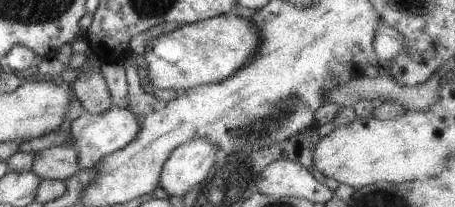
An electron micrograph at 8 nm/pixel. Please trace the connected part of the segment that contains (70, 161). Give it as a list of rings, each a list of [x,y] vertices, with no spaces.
[[[57,146],[35,151],[31,170],[37,177],[53,180],[67,180],[80,170],[77,153],[73,147]]]

